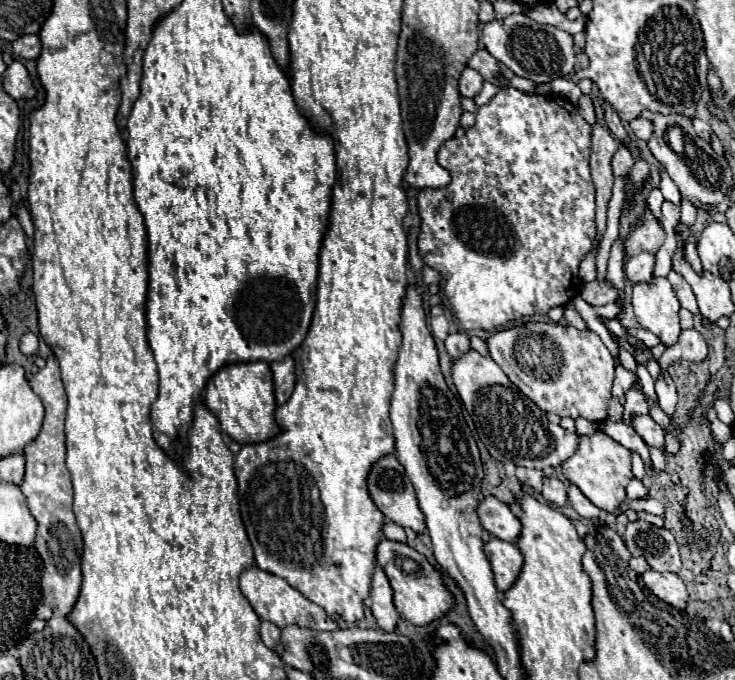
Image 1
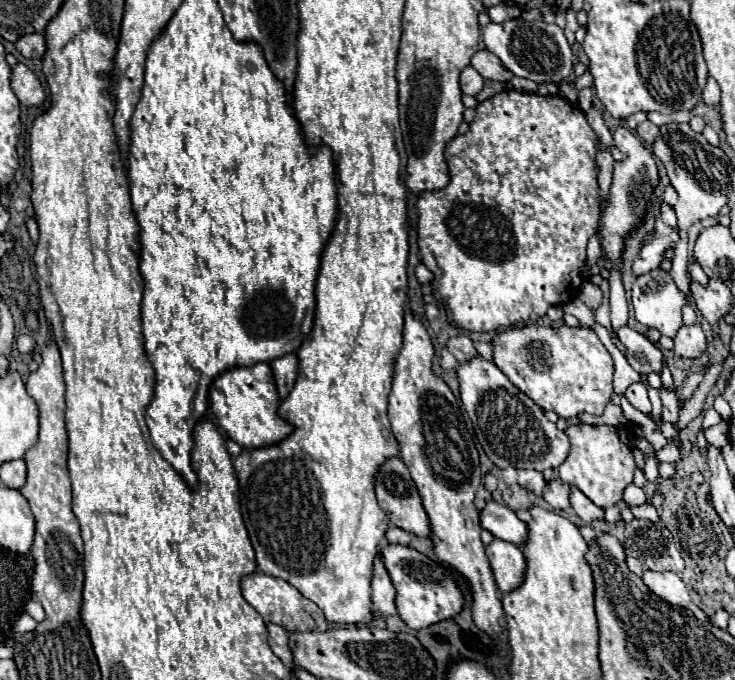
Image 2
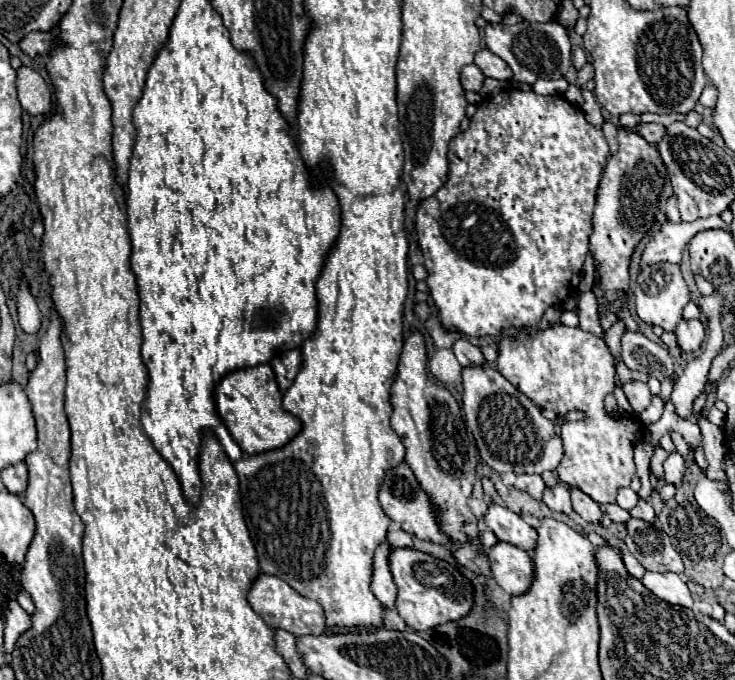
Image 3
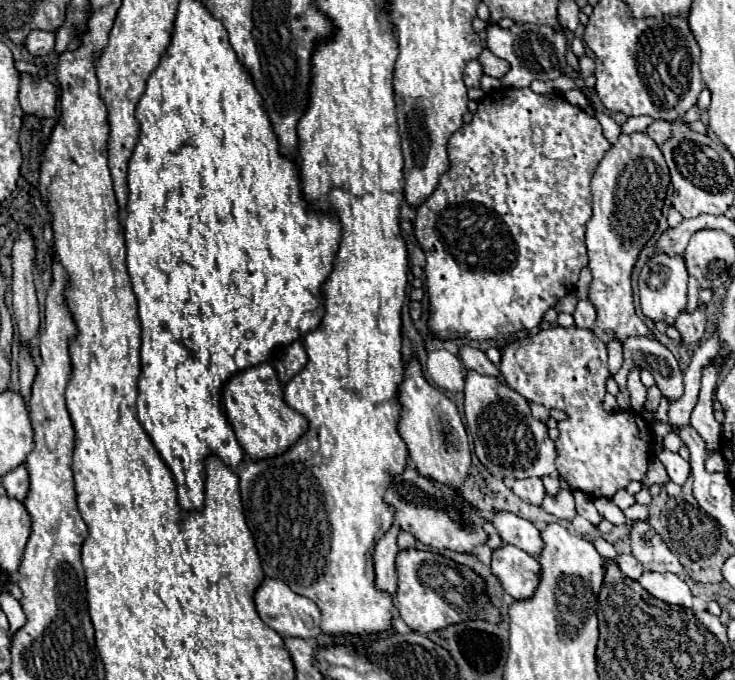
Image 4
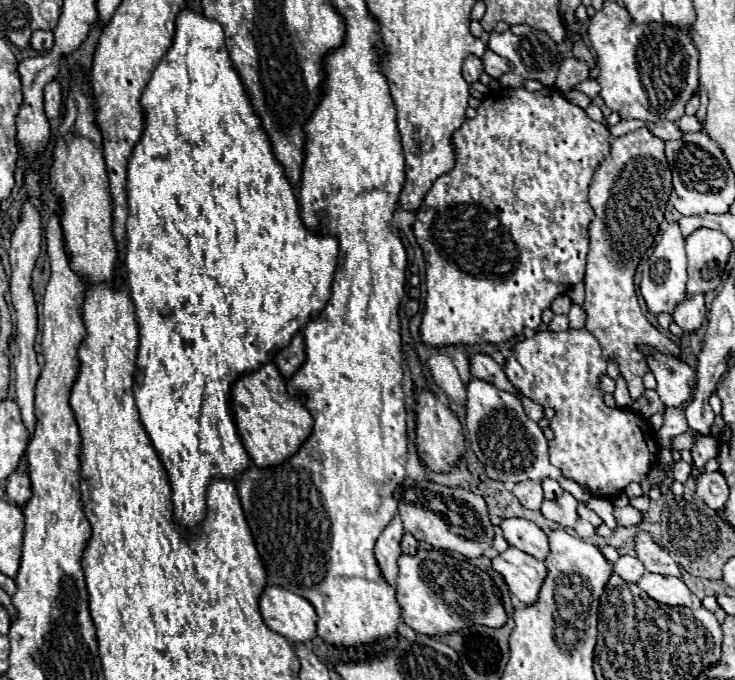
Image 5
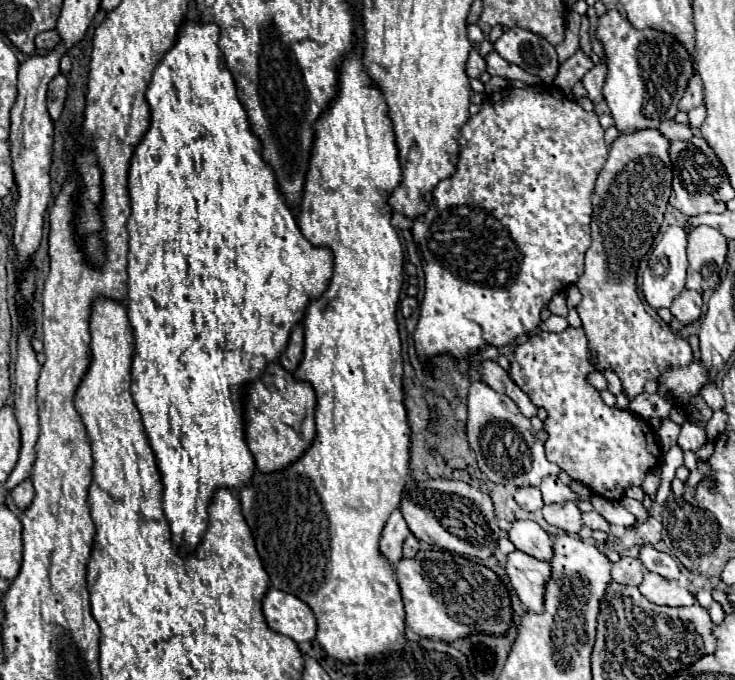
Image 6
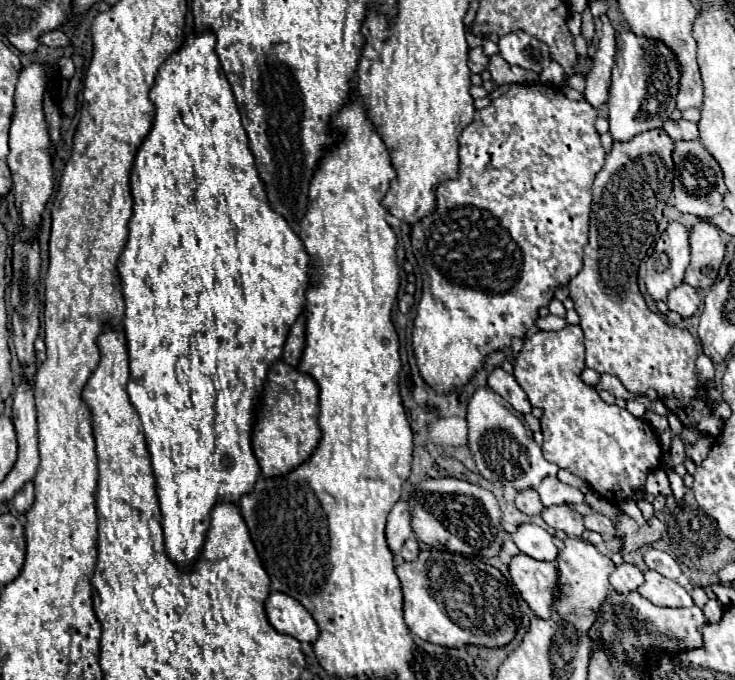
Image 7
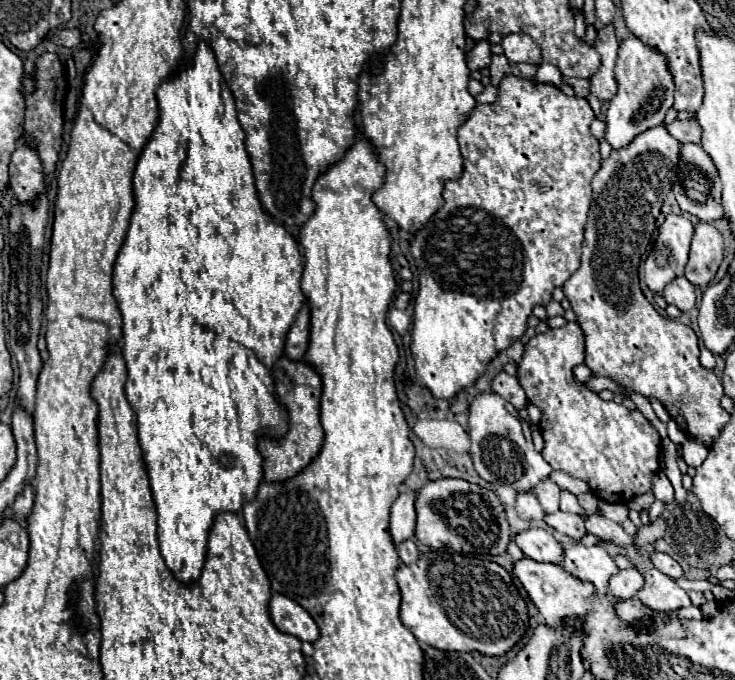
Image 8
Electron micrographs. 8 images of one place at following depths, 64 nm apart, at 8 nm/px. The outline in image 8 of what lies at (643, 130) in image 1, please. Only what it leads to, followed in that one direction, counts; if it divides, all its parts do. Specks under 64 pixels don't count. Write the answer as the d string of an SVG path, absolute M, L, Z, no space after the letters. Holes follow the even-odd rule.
M674 120L666 130L678 142L700 142L700 124L696 120Z

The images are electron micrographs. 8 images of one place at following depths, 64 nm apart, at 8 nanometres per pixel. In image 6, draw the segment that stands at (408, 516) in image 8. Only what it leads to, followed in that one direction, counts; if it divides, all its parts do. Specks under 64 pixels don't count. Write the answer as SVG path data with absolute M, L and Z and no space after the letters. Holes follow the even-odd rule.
M394 510L380 536L380 552L394 566L402 558L402 542L410 534L400 510Z

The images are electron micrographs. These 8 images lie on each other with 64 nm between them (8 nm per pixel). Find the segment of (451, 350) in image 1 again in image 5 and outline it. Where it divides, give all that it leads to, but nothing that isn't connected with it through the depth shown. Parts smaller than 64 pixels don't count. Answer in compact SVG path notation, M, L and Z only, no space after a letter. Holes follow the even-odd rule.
M470 354L470 372L474 378L488 380L490 384L496 384L496 388L520 396L518 390L508 382L502 366L496 364L488 354Z

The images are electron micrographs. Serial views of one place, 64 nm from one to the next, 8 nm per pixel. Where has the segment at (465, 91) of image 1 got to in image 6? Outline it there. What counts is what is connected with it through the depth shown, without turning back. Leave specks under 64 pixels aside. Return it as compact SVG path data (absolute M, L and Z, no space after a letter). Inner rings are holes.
M470 50L470 56L468 56L468 62L466 62L466 74L468 78L480 78L480 74L486 70L486 62L484 58L478 54L478 50Z

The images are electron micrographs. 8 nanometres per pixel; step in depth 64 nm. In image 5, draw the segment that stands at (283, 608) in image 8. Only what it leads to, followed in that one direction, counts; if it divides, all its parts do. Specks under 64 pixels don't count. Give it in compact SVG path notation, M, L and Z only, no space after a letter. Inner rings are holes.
M266 586L260 596L260 614L266 626L292 642L316 638L316 610L308 600L280 586Z

